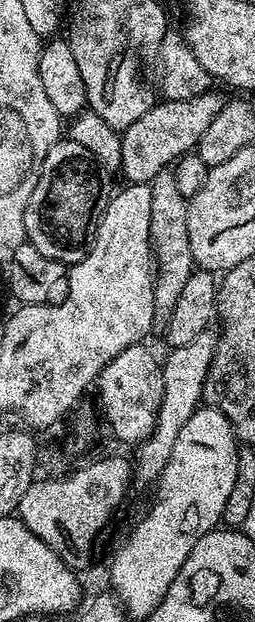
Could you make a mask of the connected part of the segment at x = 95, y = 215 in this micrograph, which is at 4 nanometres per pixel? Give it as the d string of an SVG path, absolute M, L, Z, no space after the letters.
M70 138L57 141L45 158L39 181L33 190L33 198L29 198L29 206L25 210L26 243L37 246L45 258L53 258L68 266L86 258L95 243L95 229L107 209L107 201L113 195L113 187L107 179L108 173L95 161L95 156L85 150L85 146L77 146L77 142Z

